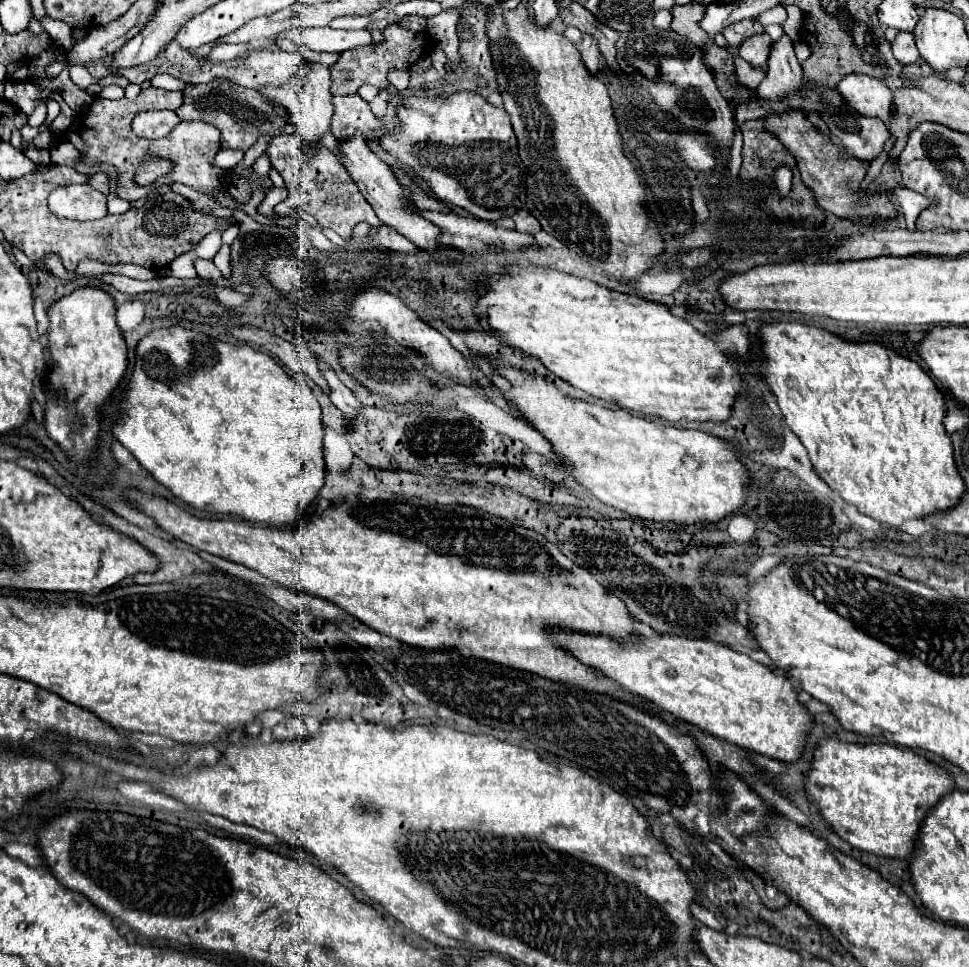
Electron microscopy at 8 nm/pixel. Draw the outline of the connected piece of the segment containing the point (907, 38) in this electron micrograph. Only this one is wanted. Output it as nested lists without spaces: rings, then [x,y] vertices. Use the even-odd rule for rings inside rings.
[[[899,33],[895,37],[895,41],[891,43],[891,49],[893,49],[893,55],[899,63],[903,65],[909,65],[909,63],[915,63],[919,59],[919,51],[915,47],[915,39],[913,39],[913,33]]]

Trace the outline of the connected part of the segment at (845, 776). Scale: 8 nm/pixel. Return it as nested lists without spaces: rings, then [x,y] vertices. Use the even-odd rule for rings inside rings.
[[[823,739],[817,743],[813,761],[809,763],[809,771],[805,777],[805,791],[809,803],[821,813],[823,821],[841,839],[845,839],[857,849],[875,855],[907,859],[913,853],[921,815],[927,815],[927,811],[931,811],[931,805],[935,807],[941,795],[953,791],[953,777],[945,769],[915,755],[911,749],[899,749],[887,743],[869,743],[861,747],[837,739]]]

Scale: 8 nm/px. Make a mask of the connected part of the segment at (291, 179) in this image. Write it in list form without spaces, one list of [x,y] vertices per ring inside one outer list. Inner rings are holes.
[[[287,129],[269,143],[267,153],[271,157],[271,165],[281,173],[281,177],[285,179],[285,187],[289,191],[289,199],[275,205],[277,213],[291,215],[295,207],[303,207],[303,211],[311,213],[321,227],[337,231],[345,241],[351,239],[351,229],[361,221],[367,221],[373,227],[383,225],[383,221],[369,207],[361,191],[351,183],[351,177],[343,171],[343,165],[325,145],[305,143],[297,131]],[[307,151],[309,161],[305,161]]]

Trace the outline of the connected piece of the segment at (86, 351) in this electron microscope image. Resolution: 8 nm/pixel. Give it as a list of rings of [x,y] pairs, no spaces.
[[[77,289],[61,299],[57,299],[49,311],[49,331],[47,331],[47,341],[49,341],[49,373],[47,373],[47,401],[45,401],[45,429],[51,439],[55,439],[61,449],[77,463],[83,463],[99,435],[99,409],[111,395],[111,391],[117,387],[119,379],[123,377],[127,369],[127,347],[121,329],[117,327],[117,317],[115,317],[115,299],[103,291],[103,289]]]

